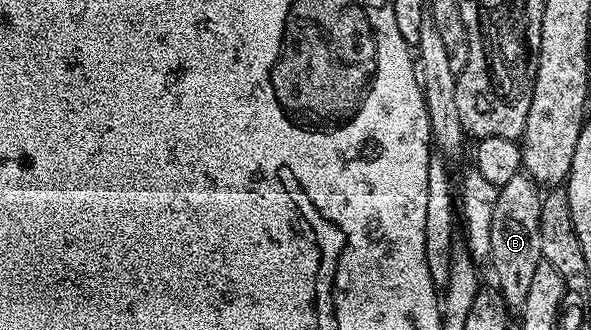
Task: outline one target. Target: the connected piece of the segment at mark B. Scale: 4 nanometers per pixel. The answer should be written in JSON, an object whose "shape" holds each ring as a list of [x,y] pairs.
{"shape":[[[526,173],[513,175],[510,182],[499,189],[494,204],[493,224],[490,226],[490,254],[487,257],[497,278],[497,290],[502,294],[508,309],[522,311],[534,271],[543,262],[541,254],[540,185]]]}

